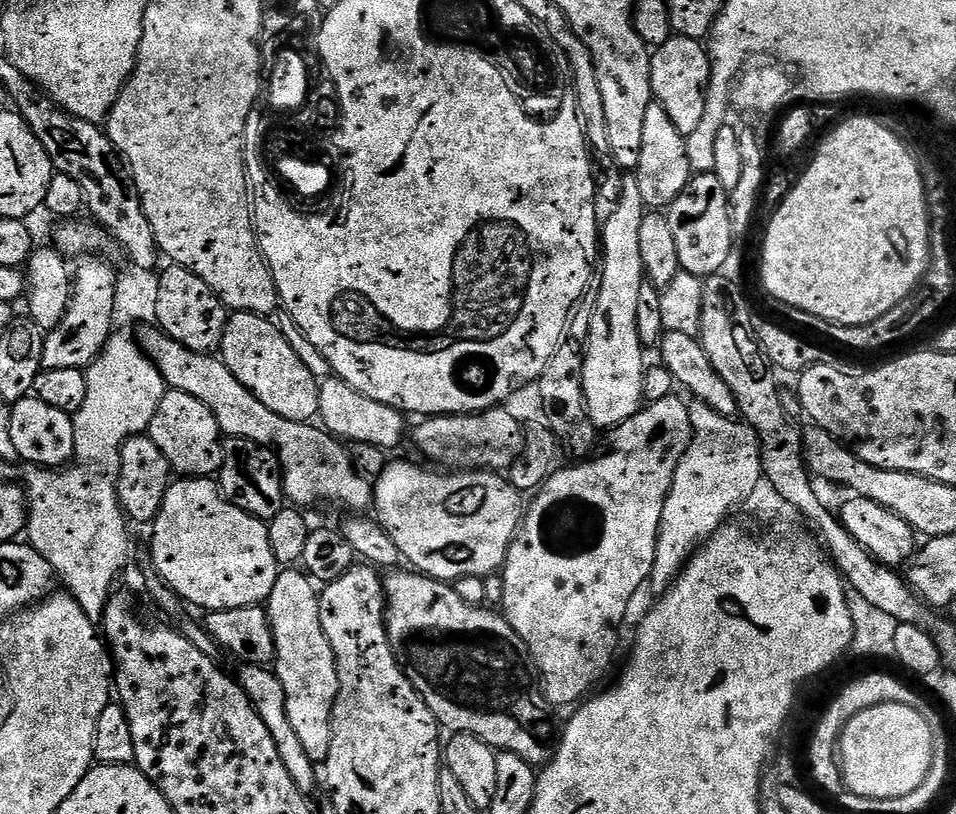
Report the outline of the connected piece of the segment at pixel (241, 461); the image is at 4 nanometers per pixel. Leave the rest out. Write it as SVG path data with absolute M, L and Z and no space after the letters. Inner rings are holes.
M241 436L224 441L224 461L218 473L220 492L234 506L262 521L270 521L286 506L284 485L286 477L276 453L266 444L259 444Z

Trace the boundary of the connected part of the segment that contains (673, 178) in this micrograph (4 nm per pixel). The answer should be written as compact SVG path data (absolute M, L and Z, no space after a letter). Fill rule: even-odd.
M652 103L646 109L646 119L642 129L642 155L638 157L638 166L634 169L638 182L638 191L642 194L642 202L648 210L666 210L686 190L692 181L693 170L690 158L686 158L686 138L670 122L670 114L662 110L662 106Z

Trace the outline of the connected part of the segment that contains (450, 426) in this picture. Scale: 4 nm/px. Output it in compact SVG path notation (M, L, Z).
M497 406L485 412L430 416L421 419L413 432L411 429L410 440L412 436L413 446L425 456L423 459L429 465L444 470L507 470L518 454L522 454L525 425L506 409Z

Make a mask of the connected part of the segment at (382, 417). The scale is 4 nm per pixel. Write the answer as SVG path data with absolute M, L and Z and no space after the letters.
M335 374L329 375L327 380L319 381L319 385L320 393L318 394L318 406L320 407L320 410L318 413L318 420L333 436L344 442L351 442L352 444L369 444L370 446L378 446L385 450L391 450L391 448L398 447L400 439L402 439L403 436L405 439L405 413L399 412L397 408L386 406L382 402L374 402L374 398L366 398L361 392L354 390L354 386L350 386L345 380L340 379L340 377Z

